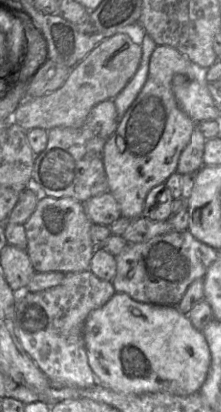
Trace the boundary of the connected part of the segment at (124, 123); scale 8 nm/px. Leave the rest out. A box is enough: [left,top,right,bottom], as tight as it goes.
[103,45,203,220]

